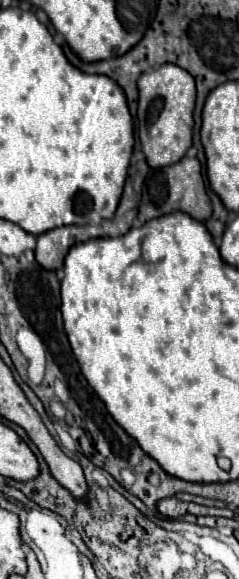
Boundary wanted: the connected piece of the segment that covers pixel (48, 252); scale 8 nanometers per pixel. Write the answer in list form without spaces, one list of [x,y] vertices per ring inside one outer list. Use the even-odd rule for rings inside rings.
[[[51,229],[47,233],[41,233],[37,237],[37,249],[35,257],[45,269],[61,269],[63,259],[67,253],[67,241],[65,241],[65,229]]]

